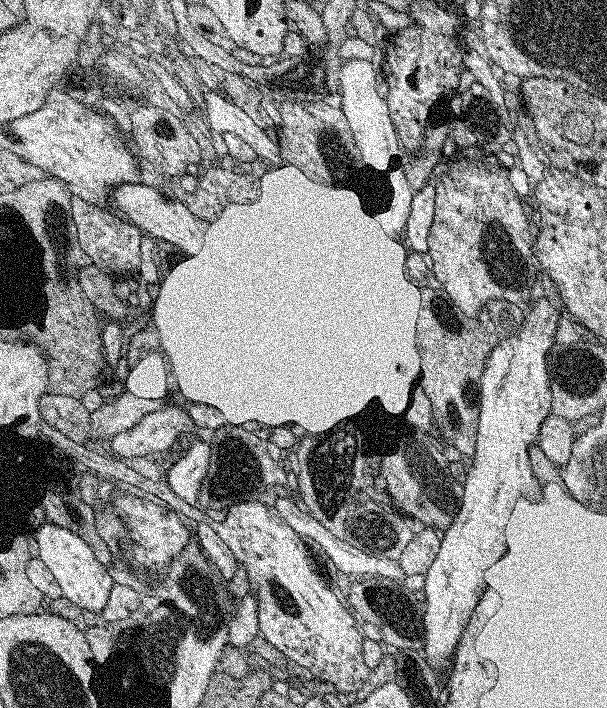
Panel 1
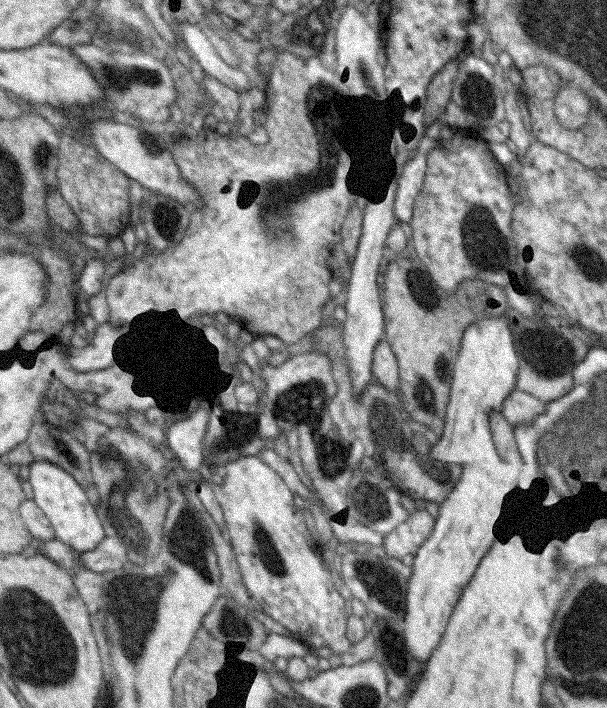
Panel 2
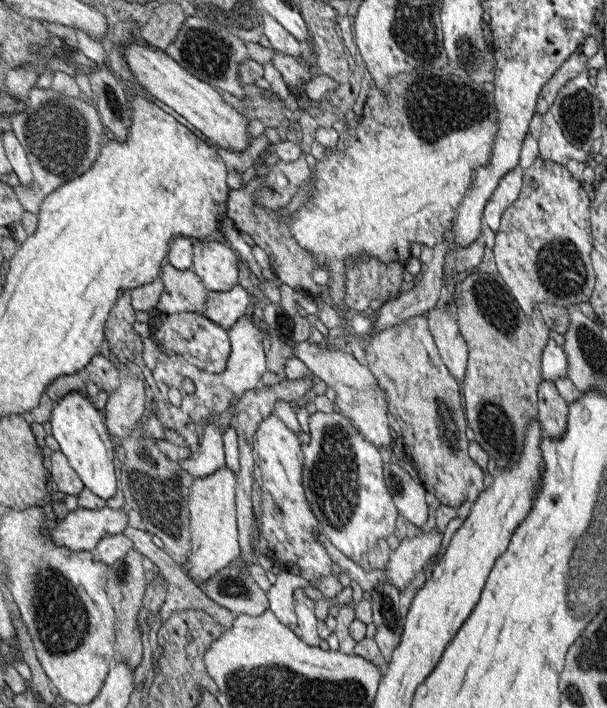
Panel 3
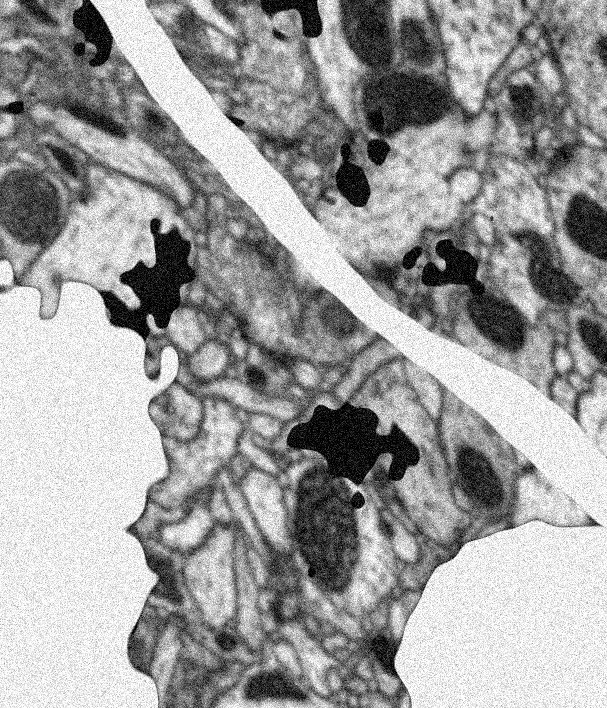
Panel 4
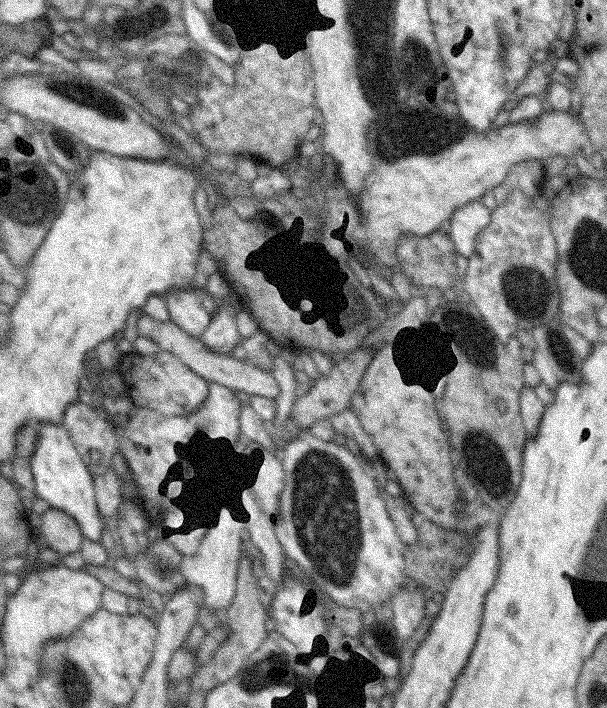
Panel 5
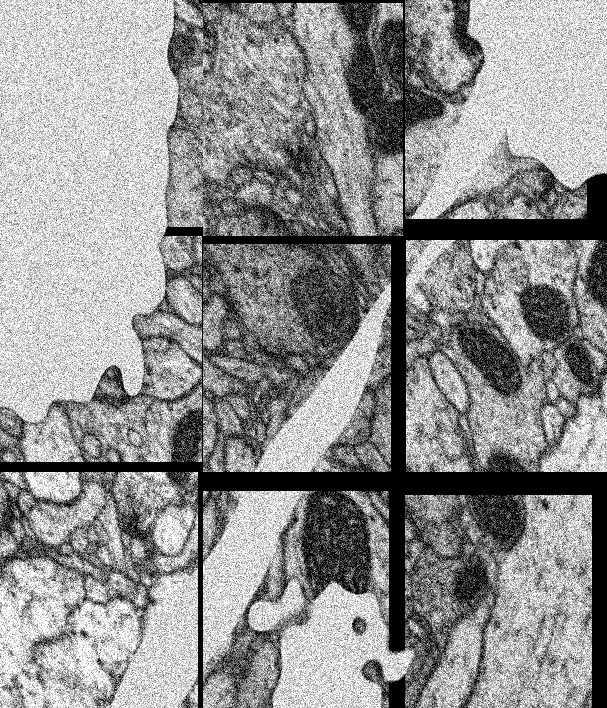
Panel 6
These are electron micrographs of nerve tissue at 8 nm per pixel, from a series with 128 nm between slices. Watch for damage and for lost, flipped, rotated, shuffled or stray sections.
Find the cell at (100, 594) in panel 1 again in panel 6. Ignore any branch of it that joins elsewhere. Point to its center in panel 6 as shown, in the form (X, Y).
(49, 442)

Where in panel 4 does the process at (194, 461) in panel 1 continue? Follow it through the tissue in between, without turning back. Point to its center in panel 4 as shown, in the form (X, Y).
(188, 535)

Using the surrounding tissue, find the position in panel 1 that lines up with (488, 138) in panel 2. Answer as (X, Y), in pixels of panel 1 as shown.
(506, 167)

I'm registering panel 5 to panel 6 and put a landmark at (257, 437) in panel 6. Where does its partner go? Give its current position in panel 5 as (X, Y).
(287, 440)

